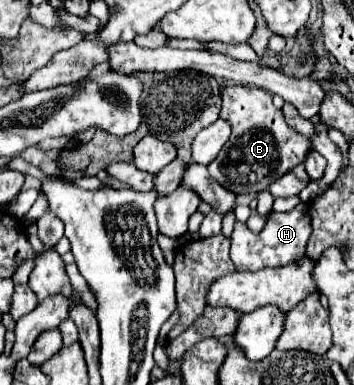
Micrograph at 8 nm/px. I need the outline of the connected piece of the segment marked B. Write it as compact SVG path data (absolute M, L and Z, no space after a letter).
M225 86L221 92L221 118L231 122L231 136L219 156L207 166L213 180L233 194L257 194L267 190L277 178L301 164L311 150L309 138L287 126L283 112L271 102L271 94L257 86Z

